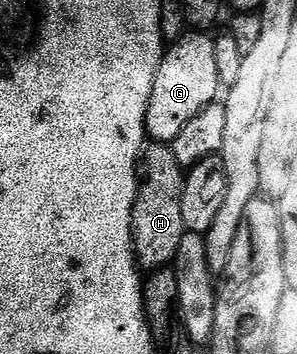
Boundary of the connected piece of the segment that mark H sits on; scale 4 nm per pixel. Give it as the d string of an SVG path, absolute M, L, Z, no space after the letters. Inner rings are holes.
M150 141L142 149L137 199L133 205L133 257L142 271L152 272L168 267L175 252L179 252L179 240L183 240L187 232L181 207L185 175L179 160L175 160L172 145Z

